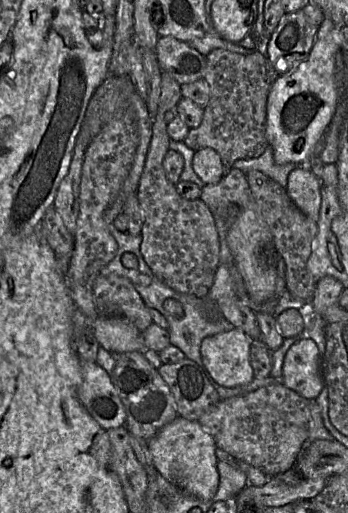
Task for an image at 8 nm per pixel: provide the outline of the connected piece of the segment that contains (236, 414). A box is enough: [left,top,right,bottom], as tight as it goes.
[197,381,311,476]

